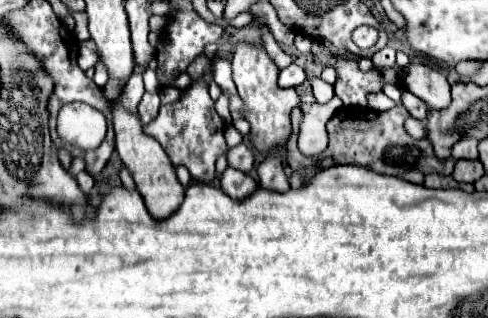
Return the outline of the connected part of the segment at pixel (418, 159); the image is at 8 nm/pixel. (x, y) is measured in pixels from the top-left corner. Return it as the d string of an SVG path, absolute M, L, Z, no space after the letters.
M405 92L401 98L403 104L395 106L393 110L387 112L375 112L371 108L339 108L337 114L327 122L327 132L329 132L329 146L323 154L319 156L303 156L297 148L297 132L299 132L299 120L301 120L301 110L293 108L291 112L291 124L293 124L293 132L287 140L287 162L293 170L301 170L301 168L311 168L307 178L315 172L313 166L317 160L333 156L337 160L337 164L355 164L355 166L363 166L363 168L371 168L379 174L389 174L389 176L399 176L407 170L419 170L423 174L429 172L443 172L443 160L439 160L433 152L433 146L429 144L427 138L423 140L415 140L407 134L405 130L405 118L397 116L397 110L409 110L409 114L413 118L427 118L427 106L423 100L415 98L413 94Z

